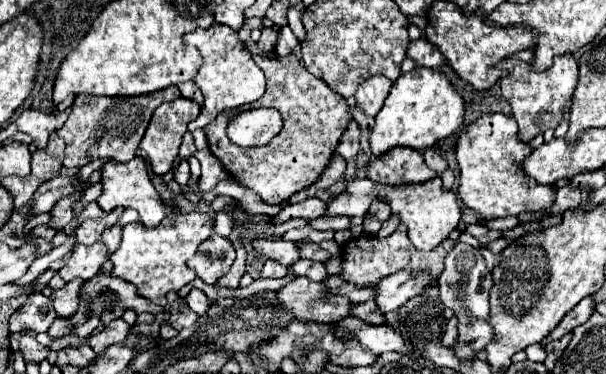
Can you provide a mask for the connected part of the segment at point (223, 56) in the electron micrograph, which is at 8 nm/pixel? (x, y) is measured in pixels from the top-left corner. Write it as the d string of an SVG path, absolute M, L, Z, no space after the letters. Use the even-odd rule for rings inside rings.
M213 24L207 30L197 28L191 34L183 36L187 46L195 46L201 52L203 64L195 76L195 84L199 86L199 90L205 96L205 104L201 108L201 114L197 116L197 120L193 120L187 128L189 132L202 129L207 126L217 114L225 112L225 110L233 110L239 108L243 104L255 102L257 98L263 96L265 92L265 76L261 72L261 68L253 62L249 50L245 48L245 44L237 38L237 32L231 30L229 26L223 24Z

